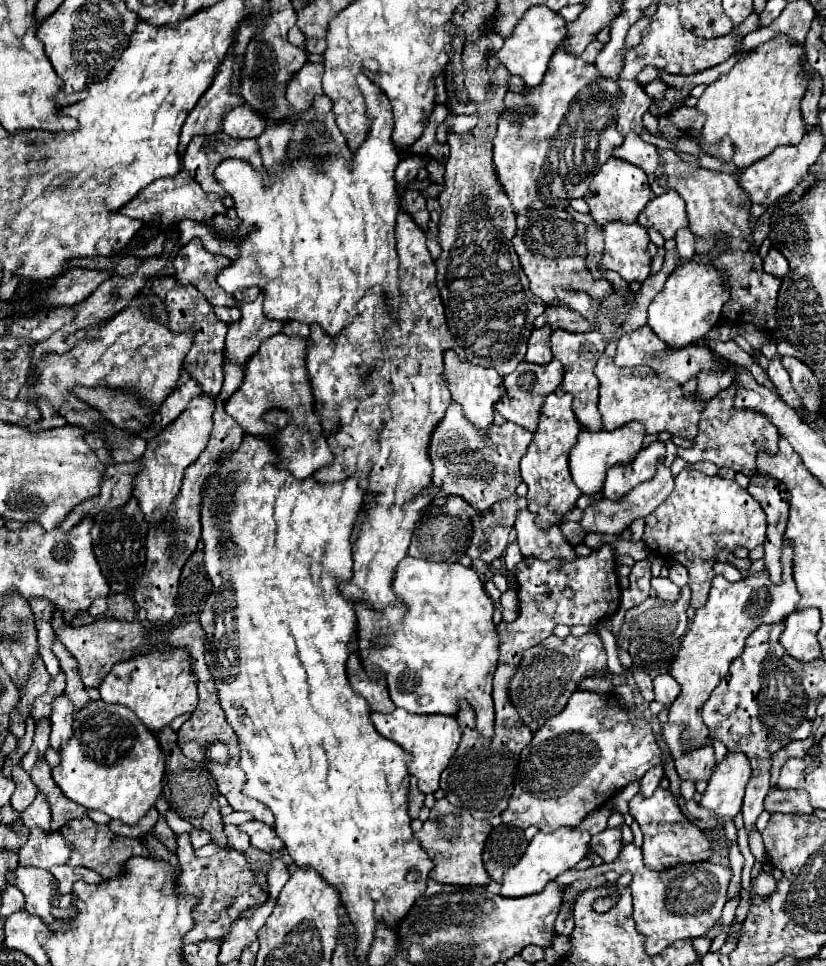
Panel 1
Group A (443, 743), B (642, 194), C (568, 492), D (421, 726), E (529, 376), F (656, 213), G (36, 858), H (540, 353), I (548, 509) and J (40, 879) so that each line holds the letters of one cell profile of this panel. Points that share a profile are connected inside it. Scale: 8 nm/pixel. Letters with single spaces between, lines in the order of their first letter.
A D
B
C I
E
F
G
H
J

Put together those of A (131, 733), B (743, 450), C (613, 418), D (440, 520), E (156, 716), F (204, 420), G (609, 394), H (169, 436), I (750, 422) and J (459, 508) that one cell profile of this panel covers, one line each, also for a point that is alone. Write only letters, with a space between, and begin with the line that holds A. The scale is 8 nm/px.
A
B I
C G
D J
E
F H

